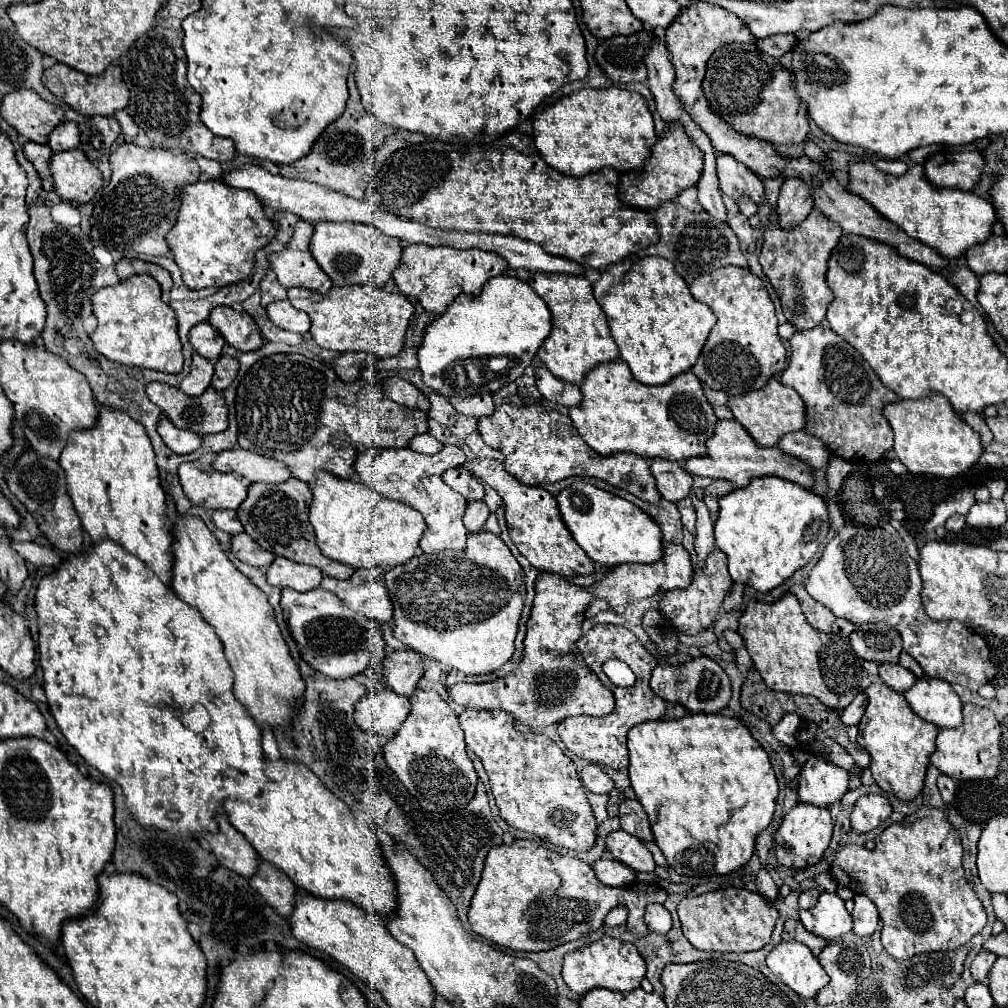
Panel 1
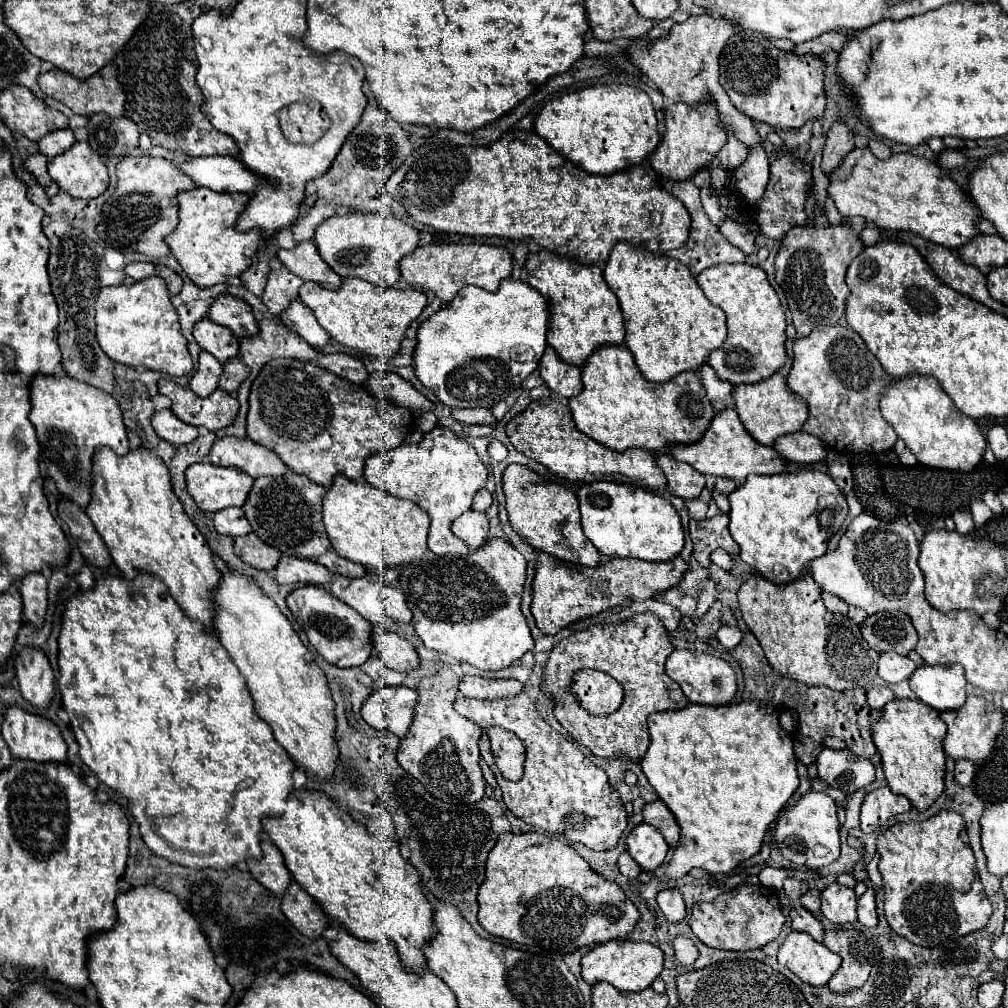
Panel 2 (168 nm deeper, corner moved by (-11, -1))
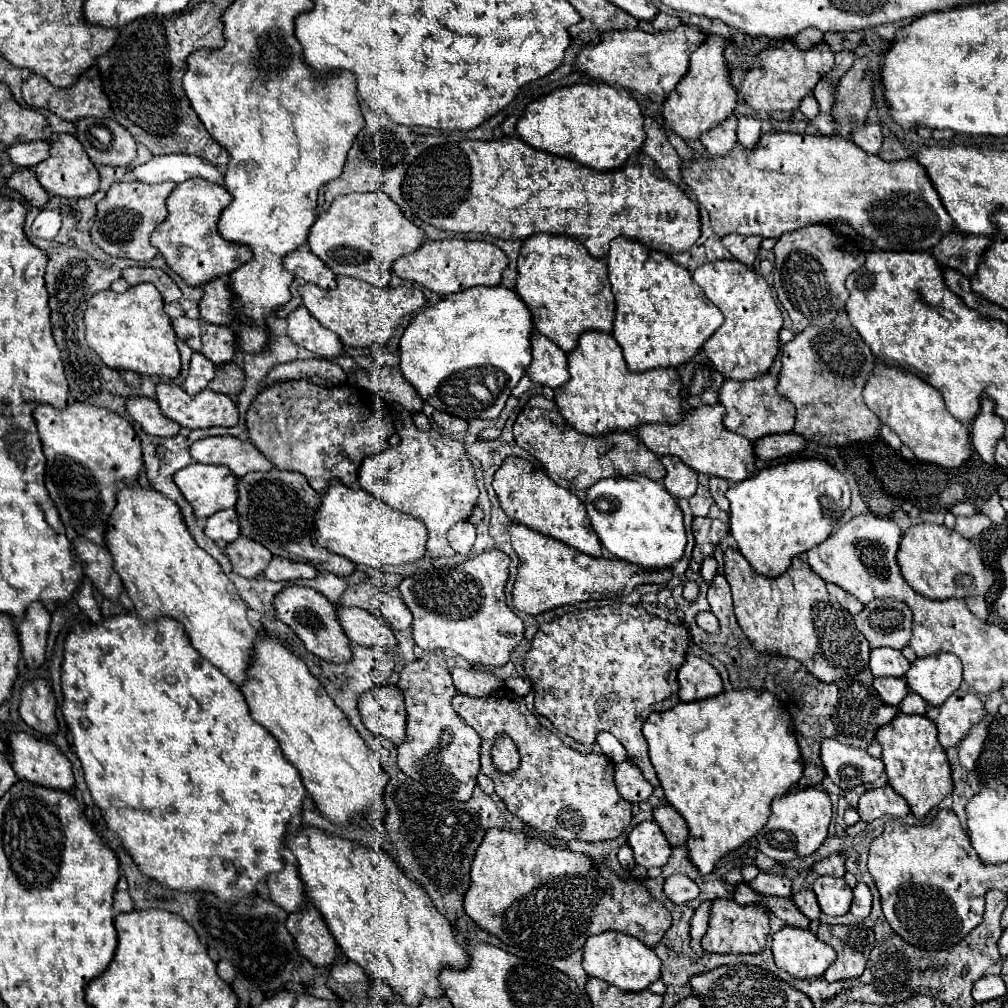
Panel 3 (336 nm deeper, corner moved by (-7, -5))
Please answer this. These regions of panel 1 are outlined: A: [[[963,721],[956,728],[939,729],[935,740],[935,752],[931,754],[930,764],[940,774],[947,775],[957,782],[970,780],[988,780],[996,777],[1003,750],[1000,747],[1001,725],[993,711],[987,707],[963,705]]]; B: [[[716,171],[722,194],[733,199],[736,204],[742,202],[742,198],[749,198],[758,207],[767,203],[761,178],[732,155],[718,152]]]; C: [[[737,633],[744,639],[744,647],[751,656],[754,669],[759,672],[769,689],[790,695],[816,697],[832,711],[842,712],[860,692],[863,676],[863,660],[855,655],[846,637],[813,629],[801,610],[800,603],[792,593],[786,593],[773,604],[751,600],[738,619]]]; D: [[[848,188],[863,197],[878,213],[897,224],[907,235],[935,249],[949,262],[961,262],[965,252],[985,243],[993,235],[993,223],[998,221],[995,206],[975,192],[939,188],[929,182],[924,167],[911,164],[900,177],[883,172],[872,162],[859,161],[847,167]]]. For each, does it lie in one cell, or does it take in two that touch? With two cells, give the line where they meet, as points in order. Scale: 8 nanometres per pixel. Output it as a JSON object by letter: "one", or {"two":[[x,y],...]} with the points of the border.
{"A":"one","B":"one","C":"one","D":"one"}

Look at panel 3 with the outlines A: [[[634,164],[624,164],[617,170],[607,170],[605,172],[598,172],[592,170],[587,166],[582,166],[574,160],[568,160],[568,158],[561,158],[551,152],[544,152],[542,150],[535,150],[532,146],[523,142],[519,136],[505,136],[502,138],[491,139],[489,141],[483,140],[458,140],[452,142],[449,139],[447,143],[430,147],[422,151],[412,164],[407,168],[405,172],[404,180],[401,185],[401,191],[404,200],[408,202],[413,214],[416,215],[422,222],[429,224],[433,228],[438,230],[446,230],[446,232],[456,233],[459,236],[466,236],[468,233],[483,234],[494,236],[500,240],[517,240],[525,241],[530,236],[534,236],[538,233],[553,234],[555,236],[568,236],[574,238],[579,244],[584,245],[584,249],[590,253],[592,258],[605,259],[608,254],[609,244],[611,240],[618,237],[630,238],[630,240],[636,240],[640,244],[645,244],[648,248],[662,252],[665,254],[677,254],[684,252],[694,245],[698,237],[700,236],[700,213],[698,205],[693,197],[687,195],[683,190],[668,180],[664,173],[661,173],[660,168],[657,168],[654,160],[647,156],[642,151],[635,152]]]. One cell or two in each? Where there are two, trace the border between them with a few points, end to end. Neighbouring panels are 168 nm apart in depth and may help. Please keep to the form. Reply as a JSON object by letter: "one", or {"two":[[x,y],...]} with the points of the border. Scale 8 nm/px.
{"A":"one"}

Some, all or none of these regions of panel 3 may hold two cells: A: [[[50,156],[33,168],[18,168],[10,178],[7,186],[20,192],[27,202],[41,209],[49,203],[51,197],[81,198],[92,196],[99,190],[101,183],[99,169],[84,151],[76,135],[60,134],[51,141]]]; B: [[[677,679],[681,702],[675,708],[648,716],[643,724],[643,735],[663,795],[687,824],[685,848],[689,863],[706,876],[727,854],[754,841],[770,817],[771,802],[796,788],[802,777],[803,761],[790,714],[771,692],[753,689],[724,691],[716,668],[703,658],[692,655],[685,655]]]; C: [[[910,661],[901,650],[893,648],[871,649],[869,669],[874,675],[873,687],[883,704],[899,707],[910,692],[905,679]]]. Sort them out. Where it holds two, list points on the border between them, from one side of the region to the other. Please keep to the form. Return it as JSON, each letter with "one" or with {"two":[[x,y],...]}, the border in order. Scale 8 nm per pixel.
{"A":{"two":[[34,169],[37,181],[51,196]]},"B":{"two":[[723,691],[703,699],[681,701]]},"C":{"two":[[874,677],[889,677],[904,677]]}}

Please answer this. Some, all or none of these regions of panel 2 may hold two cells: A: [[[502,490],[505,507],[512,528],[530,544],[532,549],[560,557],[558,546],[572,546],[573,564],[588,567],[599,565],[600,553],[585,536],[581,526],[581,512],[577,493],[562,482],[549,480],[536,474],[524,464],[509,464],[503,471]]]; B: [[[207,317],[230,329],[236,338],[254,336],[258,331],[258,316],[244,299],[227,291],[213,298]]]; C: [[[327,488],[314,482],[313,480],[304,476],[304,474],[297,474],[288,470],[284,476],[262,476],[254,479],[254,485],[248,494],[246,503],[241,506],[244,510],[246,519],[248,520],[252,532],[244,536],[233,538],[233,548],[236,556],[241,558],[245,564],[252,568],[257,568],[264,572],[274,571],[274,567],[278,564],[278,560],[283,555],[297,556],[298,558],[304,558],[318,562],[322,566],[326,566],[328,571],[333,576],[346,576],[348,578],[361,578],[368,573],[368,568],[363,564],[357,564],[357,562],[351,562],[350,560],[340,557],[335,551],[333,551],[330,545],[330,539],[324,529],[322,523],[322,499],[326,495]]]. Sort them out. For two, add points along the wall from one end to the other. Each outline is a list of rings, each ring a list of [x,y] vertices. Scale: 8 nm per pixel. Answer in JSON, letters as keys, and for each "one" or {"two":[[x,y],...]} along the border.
{"A":"one","B":"one","C":{"two":[[252,531],[265,543],[275,547],[282,555]]}}

